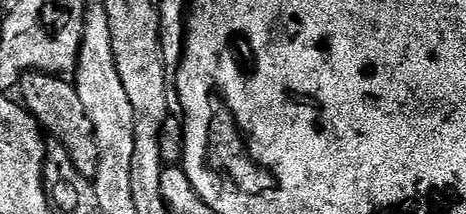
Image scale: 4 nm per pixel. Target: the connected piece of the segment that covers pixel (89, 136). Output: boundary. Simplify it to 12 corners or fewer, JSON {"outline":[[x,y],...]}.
{"outline":[[29,71],[20,102],[96,179],[99,141],[76,86]]}

